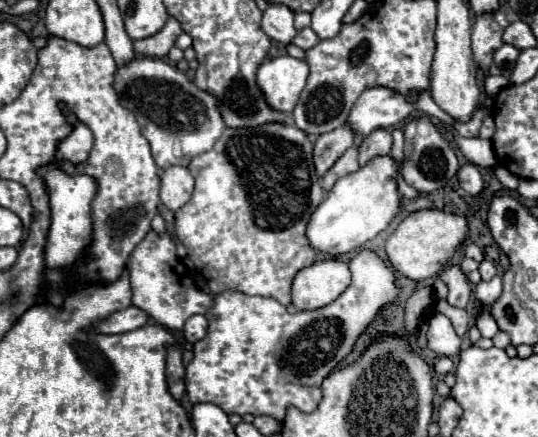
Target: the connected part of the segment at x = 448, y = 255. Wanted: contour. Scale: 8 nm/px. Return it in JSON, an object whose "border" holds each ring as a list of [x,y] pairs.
{"border":[[[438,209],[416,211],[416,213],[410,213],[396,227],[396,231],[386,239],[384,249],[386,249],[388,261],[400,275],[412,281],[422,281],[422,279],[436,277],[436,273],[440,273],[452,261],[454,251],[466,239],[466,231],[468,231],[468,223],[460,215],[444,213]]]}

